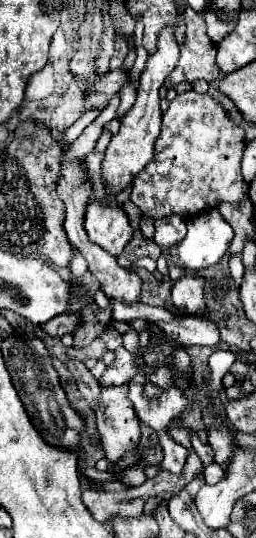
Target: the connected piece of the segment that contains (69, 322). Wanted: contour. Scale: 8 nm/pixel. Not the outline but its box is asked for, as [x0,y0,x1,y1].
[40,312,80,338]

